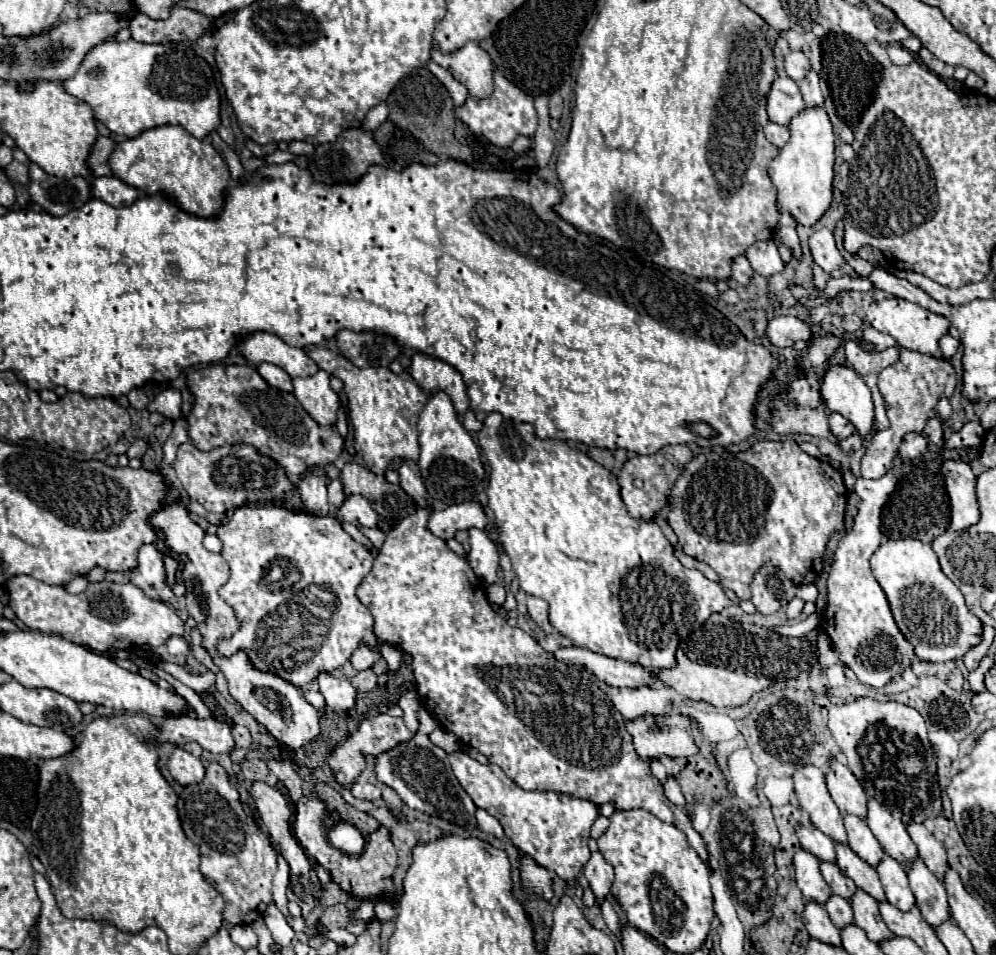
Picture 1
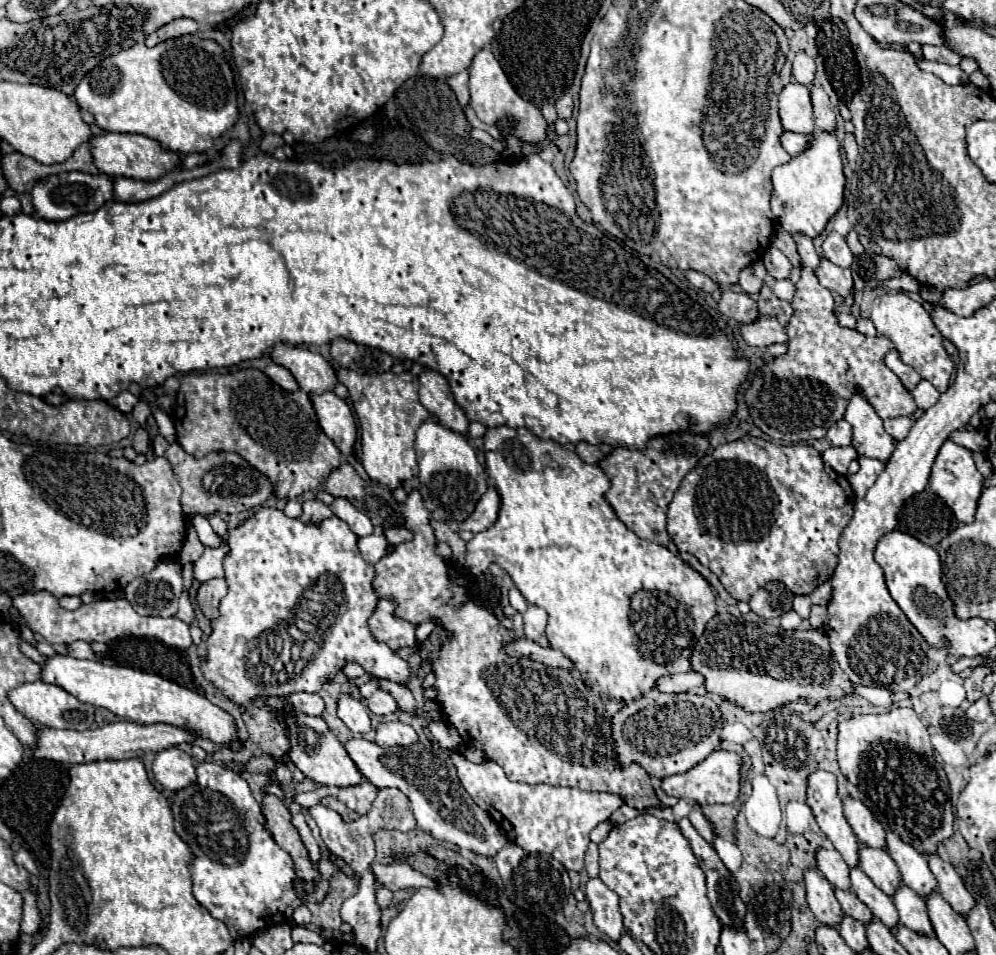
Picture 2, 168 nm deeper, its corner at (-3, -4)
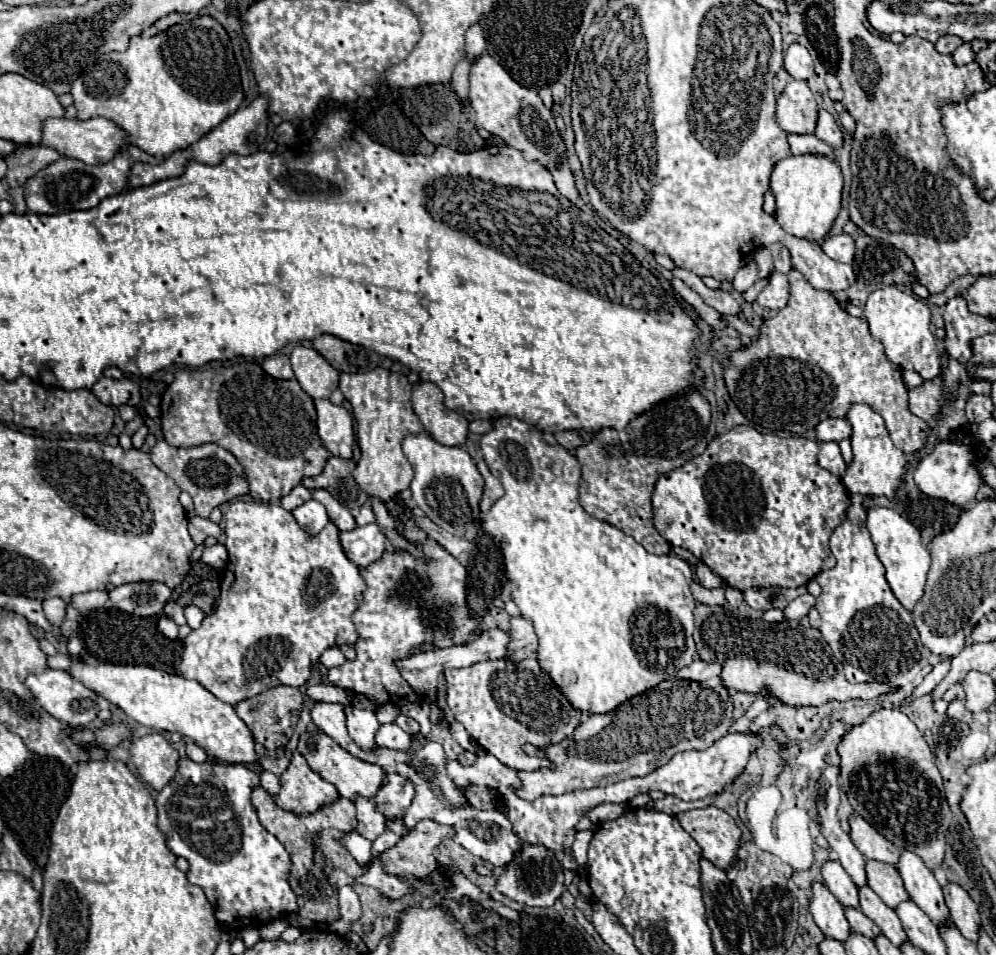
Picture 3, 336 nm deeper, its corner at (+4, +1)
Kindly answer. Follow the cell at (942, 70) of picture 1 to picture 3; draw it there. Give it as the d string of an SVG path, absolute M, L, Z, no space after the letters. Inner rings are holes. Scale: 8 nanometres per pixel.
M942 36L942 40L938 40L934 46L940 54L952 54L958 46L962 46L962 40L958 40L958 36Z

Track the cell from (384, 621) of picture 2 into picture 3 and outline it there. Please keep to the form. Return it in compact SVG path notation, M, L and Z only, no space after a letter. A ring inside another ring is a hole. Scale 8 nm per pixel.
M430 542L420 548L432 558L432 562L424 562L404 550L396 550L384 552L380 560L362 570L366 592L360 608L352 616L352 622L360 634L360 640L354 646L356 660L348 660L342 668L328 670L328 680L334 686L356 694L366 694L378 704L392 702L402 706L416 702L420 696L400 676L394 660L408 656L410 650L422 642L434 644L436 648L448 648L472 642L476 638L480 622L466 608L464 566L438 542Z

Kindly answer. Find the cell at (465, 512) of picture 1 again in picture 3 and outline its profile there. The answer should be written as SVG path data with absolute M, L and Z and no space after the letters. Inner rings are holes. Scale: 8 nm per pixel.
M484 460L478 462L478 470L480 470L482 478L484 478L484 496L480 500L480 512L482 514L488 514L488 510L492 508L492 504L502 496L504 488L502 488L500 480L490 474L490 470L488 470L488 466L486 466Z

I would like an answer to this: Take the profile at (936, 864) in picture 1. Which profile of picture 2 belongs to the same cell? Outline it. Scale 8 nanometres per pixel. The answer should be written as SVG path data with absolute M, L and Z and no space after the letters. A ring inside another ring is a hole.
M927 855L927 861L929 861L929 869L933 871L933 875L939 881L941 897L945 897L945 901L953 907L955 913L961 913L965 917L965 913L969 913L969 909L973 909L975 899L965 889L959 873L953 869L951 863L945 863L939 855Z

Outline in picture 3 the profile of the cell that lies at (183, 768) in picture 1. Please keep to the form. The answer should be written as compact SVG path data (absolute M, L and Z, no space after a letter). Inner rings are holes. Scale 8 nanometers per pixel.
M160 734L132 740L130 754L138 774L154 790L162 790L178 770L178 752Z

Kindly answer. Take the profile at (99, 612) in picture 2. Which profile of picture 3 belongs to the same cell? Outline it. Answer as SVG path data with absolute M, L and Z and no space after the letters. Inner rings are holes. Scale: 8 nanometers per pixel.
M162 616L162 618L158 620L158 630L160 630L166 638L170 638L170 640L176 640L176 638L178 638L178 626L176 626L176 622L170 620L170 618L166 618L166 616Z

